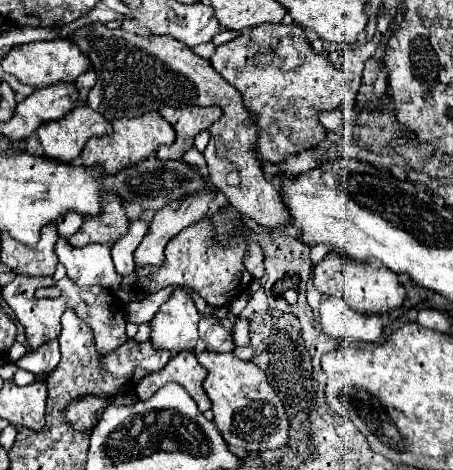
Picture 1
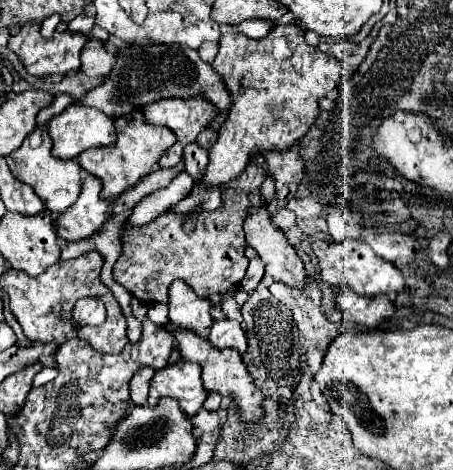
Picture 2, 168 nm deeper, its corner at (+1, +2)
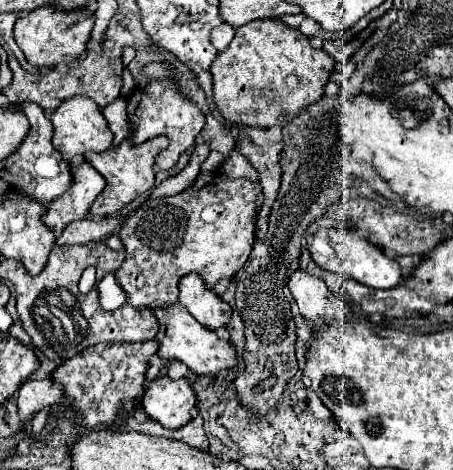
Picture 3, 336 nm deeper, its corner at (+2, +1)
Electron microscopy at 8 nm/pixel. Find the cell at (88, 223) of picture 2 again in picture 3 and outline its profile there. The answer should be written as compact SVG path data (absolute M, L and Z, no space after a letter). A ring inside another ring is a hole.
M89 163L71 169L71 173L73 173L71 189L57 201L53 201L47 207L47 213L43 215L43 223L57 235L61 235L61 231L69 223L85 219L89 215L89 207L93 205L97 195L105 189L105 179Z

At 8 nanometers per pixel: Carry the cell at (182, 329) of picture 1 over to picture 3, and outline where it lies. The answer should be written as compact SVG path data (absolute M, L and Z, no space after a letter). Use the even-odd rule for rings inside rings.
M185 275L181 279L179 305L183 305L203 327L211 331L225 327L231 317L231 307L207 289L197 275Z

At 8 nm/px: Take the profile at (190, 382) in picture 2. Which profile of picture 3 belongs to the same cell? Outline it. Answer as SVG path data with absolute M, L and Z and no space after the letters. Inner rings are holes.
M159 377L151 381L143 395L143 411L169 429L183 427L191 421L191 409L197 405L189 377Z

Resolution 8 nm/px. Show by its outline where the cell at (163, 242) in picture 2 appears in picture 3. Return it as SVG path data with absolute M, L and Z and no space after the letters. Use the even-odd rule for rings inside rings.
M217 169L211 173L201 173L197 181L185 191L173 197L143 203L135 213L131 213L125 227L121 227L119 231L119 239L127 249L127 257L117 269L117 281L127 293L127 303L131 303L133 307L149 305L153 309L169 307L169 303L175 303L179 279L187 273L197 273L203 279L205 287L211 289L221 279L233 279L245 267L255 241L255 201L259 193L259 183L251 183L245 179L229 179L221 169ZM199 189L210 191L202 191L203 199L199 199Z

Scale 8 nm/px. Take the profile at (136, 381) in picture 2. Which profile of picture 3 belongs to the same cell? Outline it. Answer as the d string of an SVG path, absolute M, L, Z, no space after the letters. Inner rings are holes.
M179 303L169 305L165 309L155 309L155 317L159 321L159 333L155 339L159 341L159 357L161 359L177 359L183 361L191 373L219 377L223 371L229 371L237 365L237 351L231 341L219 339L215 331L199 325Z

